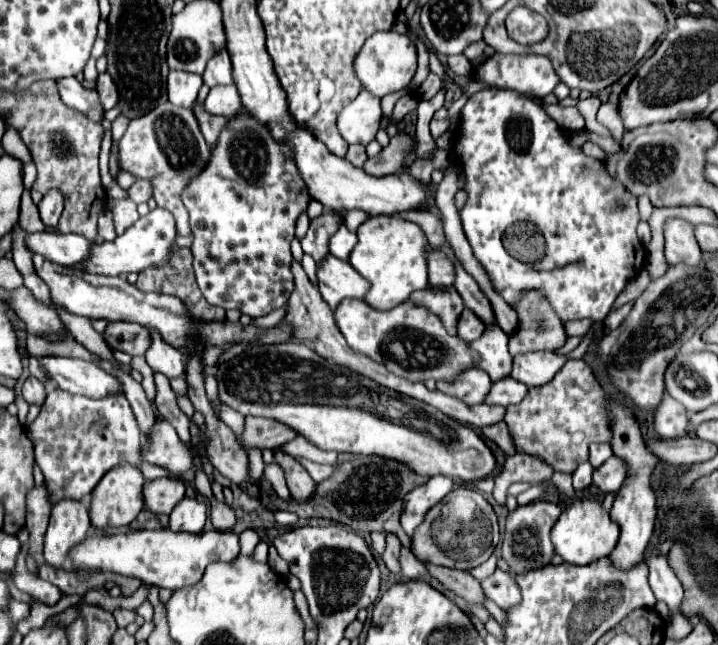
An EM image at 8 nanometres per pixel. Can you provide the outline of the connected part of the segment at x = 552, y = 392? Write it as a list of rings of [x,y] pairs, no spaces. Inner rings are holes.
[[[568,359],[550,383],[530,387],[518,405],[510,405],[504,421],[518,453],[538,455],[556,471],[572,473],[580,463],[588,461],[588,445],[592,441],[610,441],[612,437],[604,407],[606,397],[590,365],[582,359]]]

